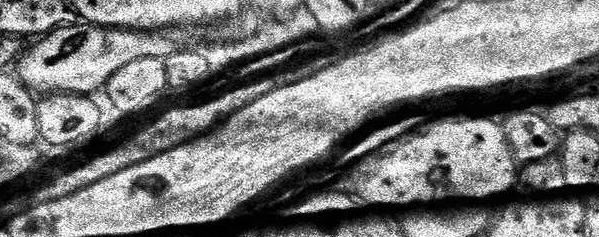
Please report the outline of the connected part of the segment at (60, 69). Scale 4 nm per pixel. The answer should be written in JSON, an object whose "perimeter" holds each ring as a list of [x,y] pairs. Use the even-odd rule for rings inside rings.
{"perimeter":[[[91,24],[58,28],[33,41],[20,55],[18,76],[37,95],[87,94],[103,91],[110,76],[126,68],[133,60],[168,58],[178,48],[175,33],[159,30],[114,30]]]}

